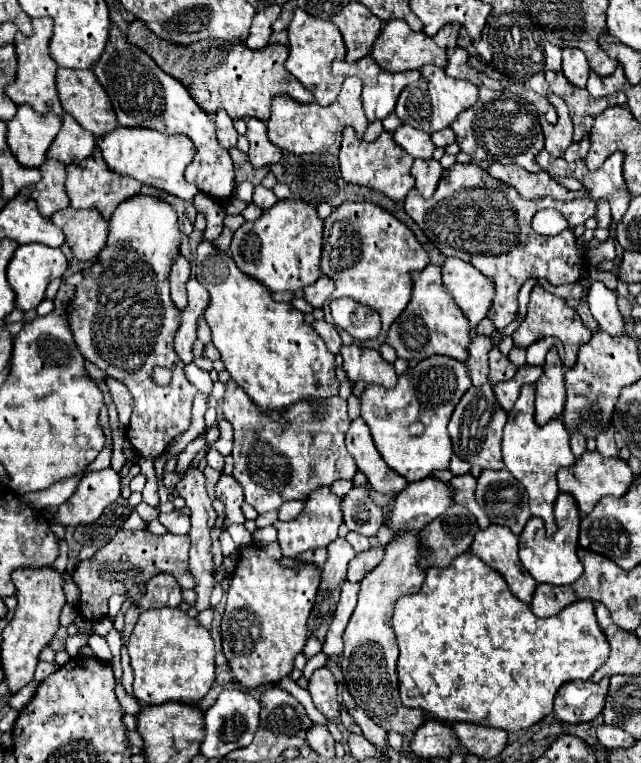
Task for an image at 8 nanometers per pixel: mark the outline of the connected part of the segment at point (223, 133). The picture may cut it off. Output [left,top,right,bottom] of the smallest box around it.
[215,110,237,148]

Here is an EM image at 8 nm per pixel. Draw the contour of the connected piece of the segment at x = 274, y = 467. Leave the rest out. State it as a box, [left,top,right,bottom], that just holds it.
[223,378,357,514]

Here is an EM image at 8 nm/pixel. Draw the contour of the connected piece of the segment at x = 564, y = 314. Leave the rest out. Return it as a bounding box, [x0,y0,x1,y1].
[513,286,591,368]

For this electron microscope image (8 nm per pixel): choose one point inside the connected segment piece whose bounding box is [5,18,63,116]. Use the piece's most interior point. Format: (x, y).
(34, 84)

